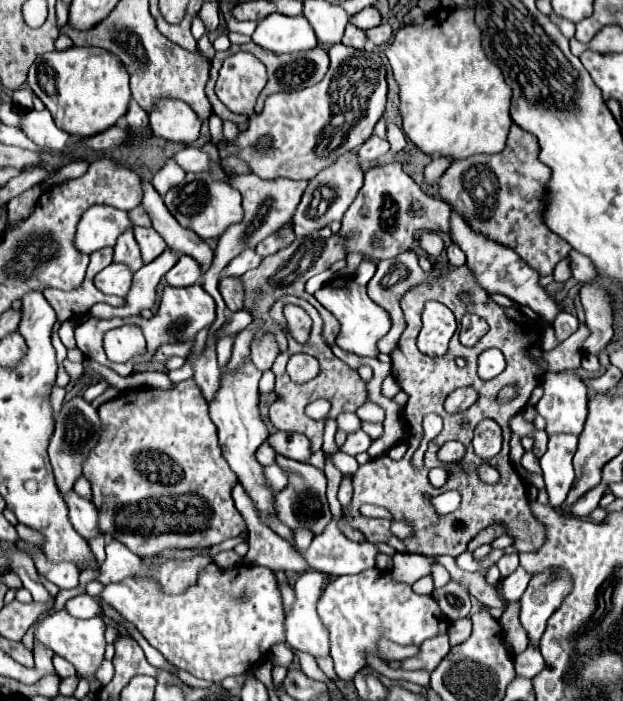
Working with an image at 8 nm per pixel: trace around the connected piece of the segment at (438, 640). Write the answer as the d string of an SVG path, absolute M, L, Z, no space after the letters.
M438 633L436 637L430 637L420 645L420 653L416 657L404 659L402 669L406 669L406 671L414 671L414 669L434 671L438 667L438 663L446 657L448 651L450 651L448 633Z

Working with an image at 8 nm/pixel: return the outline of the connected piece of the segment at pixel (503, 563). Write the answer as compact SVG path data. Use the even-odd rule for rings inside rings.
M518 553L504 555L496 565L498 565L498 569L500 569L502 579L504 579L504 577L508 577L508 575L510 575L510 573L514 573L514 571L516 571L516 567L518 567Z

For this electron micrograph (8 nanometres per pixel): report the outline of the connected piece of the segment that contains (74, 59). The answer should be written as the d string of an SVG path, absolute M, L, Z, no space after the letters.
M70 47L38 57L30 67L28 85L52 113L54 123L76 137L88 137L116 125L130 103L128 71L114 53L100 47Z

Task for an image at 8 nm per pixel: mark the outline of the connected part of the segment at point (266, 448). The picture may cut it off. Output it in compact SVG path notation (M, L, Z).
M266 443L266 445L260 445L256 457L258 457L258 461L260 461L262 465L272 465L272 463L276 463L276 453L274 453L274 449L272 449L268 443Z

